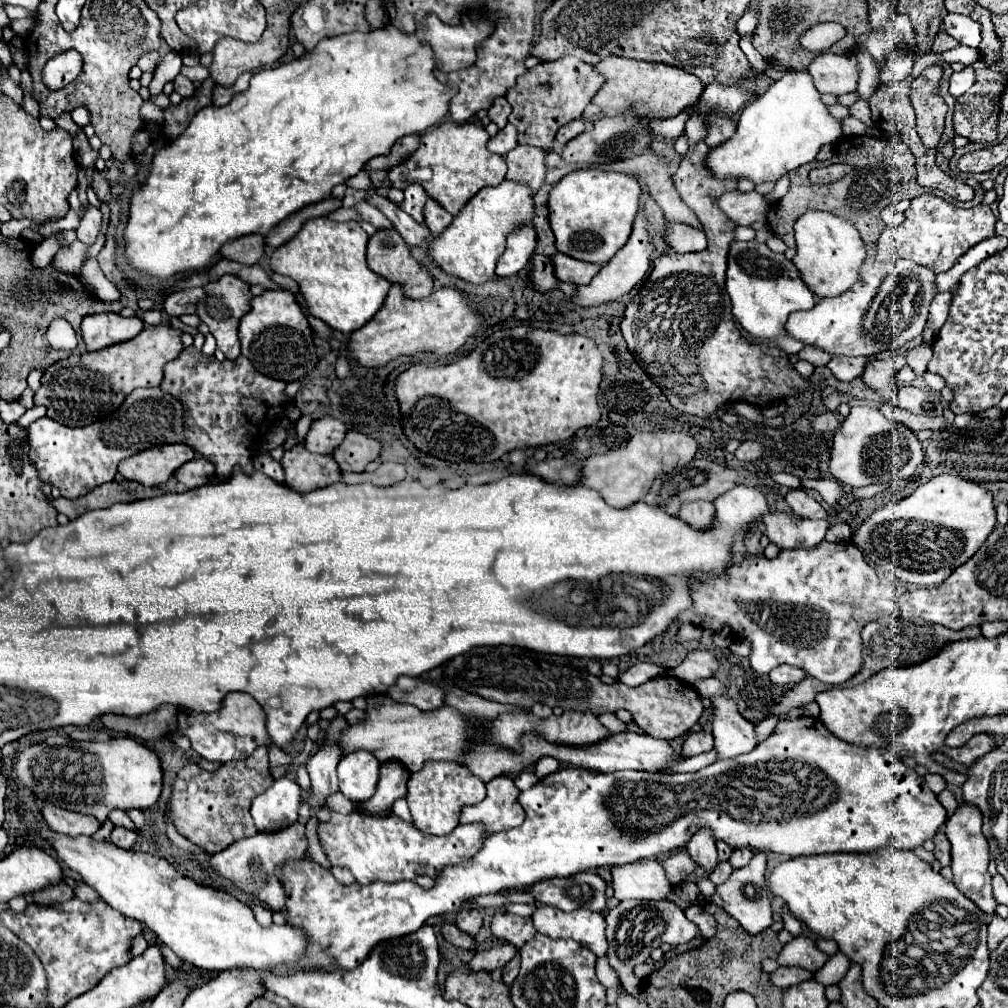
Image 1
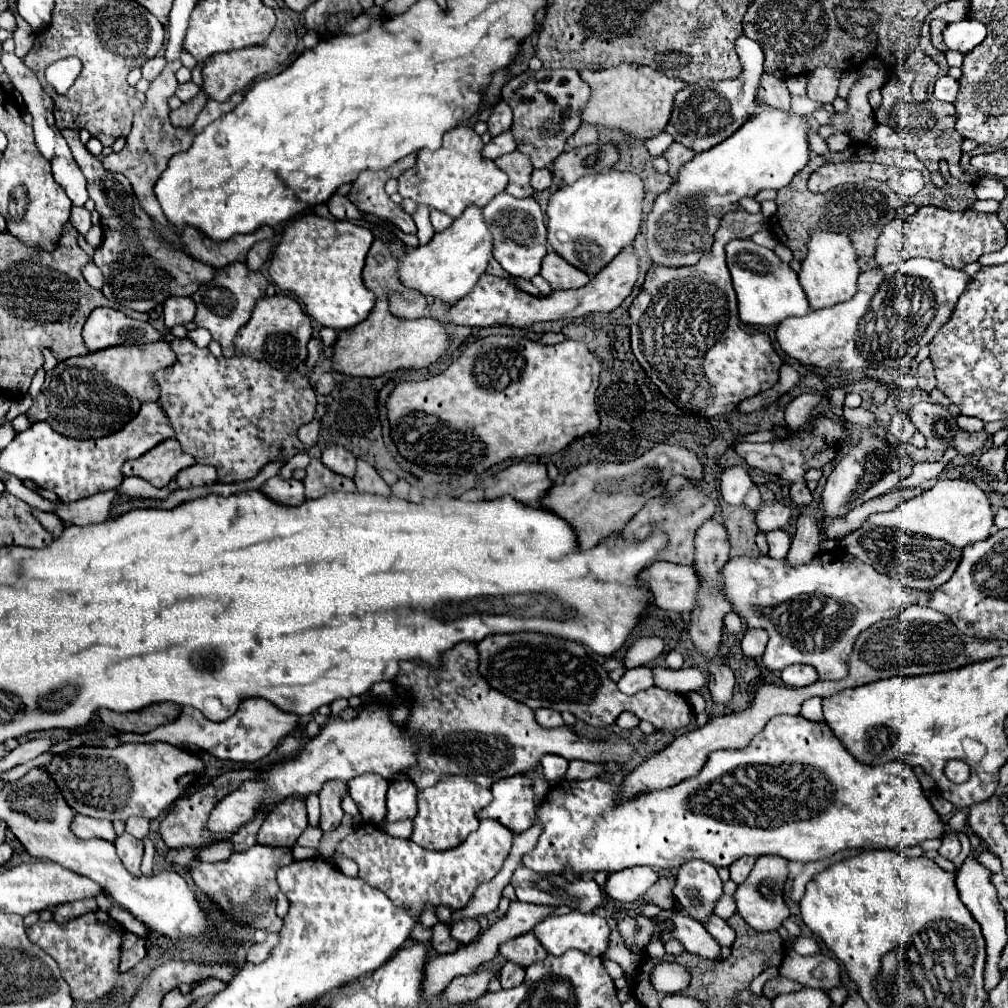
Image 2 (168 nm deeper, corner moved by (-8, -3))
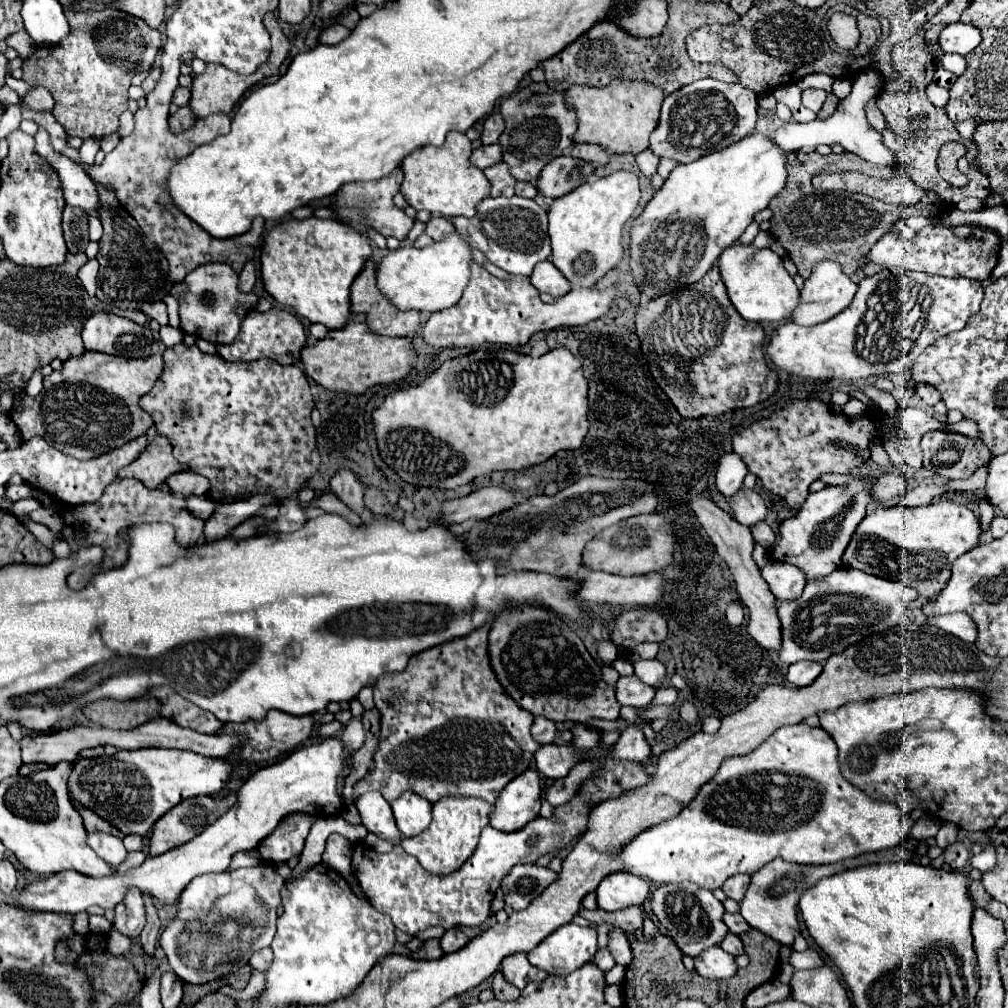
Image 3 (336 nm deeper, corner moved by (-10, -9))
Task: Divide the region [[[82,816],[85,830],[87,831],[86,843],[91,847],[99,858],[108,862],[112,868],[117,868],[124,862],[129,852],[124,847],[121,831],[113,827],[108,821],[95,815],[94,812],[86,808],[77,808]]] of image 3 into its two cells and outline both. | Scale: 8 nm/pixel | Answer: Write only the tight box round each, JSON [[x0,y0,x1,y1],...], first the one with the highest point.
[[77,808,123,837],[86,831,129,868]]

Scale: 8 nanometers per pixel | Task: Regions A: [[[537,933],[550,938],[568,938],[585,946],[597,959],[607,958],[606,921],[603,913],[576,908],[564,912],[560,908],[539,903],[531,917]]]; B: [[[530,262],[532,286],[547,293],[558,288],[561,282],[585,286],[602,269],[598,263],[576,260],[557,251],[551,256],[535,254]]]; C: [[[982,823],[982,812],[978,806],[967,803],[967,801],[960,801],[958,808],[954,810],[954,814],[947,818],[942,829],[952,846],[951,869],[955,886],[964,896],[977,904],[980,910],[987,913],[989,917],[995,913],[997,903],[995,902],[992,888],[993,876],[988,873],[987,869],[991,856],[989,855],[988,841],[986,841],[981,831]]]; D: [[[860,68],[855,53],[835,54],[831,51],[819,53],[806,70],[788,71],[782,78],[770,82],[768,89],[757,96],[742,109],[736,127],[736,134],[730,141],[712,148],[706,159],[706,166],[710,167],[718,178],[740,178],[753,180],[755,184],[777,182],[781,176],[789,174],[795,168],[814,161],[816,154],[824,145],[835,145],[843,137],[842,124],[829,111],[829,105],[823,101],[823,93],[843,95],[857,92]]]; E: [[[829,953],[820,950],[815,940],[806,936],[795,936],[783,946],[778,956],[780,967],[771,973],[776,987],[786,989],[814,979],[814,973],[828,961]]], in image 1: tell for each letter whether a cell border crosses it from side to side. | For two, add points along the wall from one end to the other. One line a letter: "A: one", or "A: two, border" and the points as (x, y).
A: one
B: two, border (550, 256), (555, 276), (561, 281)
C: one
D: two, border (806, 69), (816, 88), (822, 93)
E: two, border (780, 967), (782, 965), (796, 965), (813, 973)

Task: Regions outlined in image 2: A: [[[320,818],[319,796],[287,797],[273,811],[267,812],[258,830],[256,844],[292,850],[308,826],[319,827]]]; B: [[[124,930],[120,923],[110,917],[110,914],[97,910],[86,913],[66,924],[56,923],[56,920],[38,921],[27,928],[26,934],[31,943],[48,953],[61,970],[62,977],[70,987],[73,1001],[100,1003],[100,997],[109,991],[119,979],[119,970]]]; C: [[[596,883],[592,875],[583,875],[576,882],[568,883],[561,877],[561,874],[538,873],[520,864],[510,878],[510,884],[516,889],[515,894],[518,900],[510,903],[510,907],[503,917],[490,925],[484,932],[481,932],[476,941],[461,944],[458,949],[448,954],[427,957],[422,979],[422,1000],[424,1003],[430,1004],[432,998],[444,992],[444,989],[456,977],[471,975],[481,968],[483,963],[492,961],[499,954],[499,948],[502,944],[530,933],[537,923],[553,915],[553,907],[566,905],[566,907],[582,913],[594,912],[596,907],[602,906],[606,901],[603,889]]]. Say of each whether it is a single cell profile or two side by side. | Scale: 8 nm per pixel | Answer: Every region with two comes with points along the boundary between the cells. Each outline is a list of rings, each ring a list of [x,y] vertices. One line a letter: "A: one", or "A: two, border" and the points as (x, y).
A: two, border (305, 798), (307, 823), (309, 825)
B: one
C: two, border (516, 900), (535, 903), (553, 906)

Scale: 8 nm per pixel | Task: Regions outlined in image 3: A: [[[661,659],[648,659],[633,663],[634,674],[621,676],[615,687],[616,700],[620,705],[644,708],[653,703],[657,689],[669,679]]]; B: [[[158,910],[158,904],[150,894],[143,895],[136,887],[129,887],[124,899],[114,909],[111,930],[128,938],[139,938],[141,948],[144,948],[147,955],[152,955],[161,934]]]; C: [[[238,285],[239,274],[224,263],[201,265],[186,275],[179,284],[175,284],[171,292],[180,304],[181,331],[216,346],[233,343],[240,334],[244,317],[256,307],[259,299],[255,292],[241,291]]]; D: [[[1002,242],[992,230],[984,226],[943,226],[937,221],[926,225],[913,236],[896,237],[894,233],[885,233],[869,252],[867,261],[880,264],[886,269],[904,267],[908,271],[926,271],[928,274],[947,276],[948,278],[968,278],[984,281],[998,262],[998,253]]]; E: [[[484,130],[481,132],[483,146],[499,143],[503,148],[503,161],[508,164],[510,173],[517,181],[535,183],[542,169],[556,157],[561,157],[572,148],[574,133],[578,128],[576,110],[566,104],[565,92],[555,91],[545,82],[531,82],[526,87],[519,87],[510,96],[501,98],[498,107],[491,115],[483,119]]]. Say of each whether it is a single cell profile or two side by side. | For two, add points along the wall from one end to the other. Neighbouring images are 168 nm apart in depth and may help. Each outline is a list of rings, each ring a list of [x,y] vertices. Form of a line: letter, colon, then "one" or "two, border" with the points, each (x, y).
A: two, border (634, 674), (643, 682), (657, 688)
B: two, border (144, 895), (142, 899), (145, 922), (138, 935), (139, 937)
C: one
D: one
E: two, border (497, 107), (504, 121), (504, 128), (499, 135), (499, 142)

